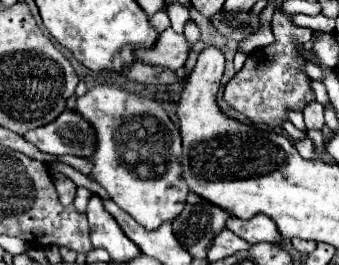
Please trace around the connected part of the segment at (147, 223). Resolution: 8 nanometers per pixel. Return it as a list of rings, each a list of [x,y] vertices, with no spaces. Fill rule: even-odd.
[[[96,86],[76,102],[80,112],[98,132],[98,150],[92,156],[96,182],[146,230],[180,216],[188,186],[180,180],[180,130],[170,122],[164,108],[140,94],[128,94],[114,86]]]

